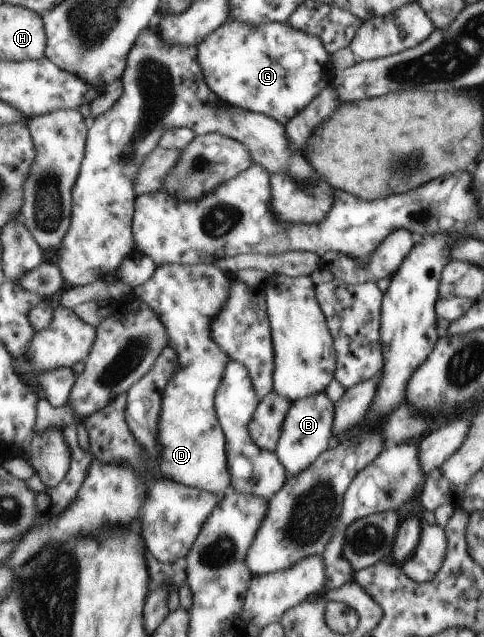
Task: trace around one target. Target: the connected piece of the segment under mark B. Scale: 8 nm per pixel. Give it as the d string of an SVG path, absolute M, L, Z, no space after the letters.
M325 391L292 403L274 451L289 476L297 475L301 470L307 469L323 451L332 446L334 407L334 401L329 399Z

